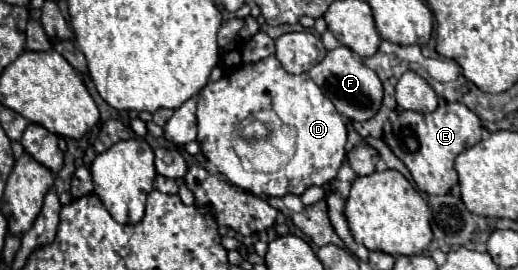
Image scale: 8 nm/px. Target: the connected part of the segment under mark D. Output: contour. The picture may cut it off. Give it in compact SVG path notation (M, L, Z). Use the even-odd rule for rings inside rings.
M274 55L262 59L260 63L243 64L236 71L225 74L216 83L208 83L198 93L196 101L198 101L196 115L198 115L200 145L192 141L186 145L186 151L190 155L196 155L202 147L206 159L214 163L216 169L222 175L226 175L226 179L236 187L252 195L264 193L268 197L284 197L288 193L302 195L304 189L312 185L326 185L338 175L338 169L346 157L344 151L346 125L342 117L338 115L332 101L322 95L322 91L316 87L316 83L312 83L312 79L306 73L288 75ZM260 111L276 111L286 125L292 125L298 131L296 155L280 171L272 171L272 173L254 171L248 161L236 157L234 151L236 133L240 133L240 137L244 139L256 139L256 141L270 135L268 125L264 125L262 119L252 117Z

